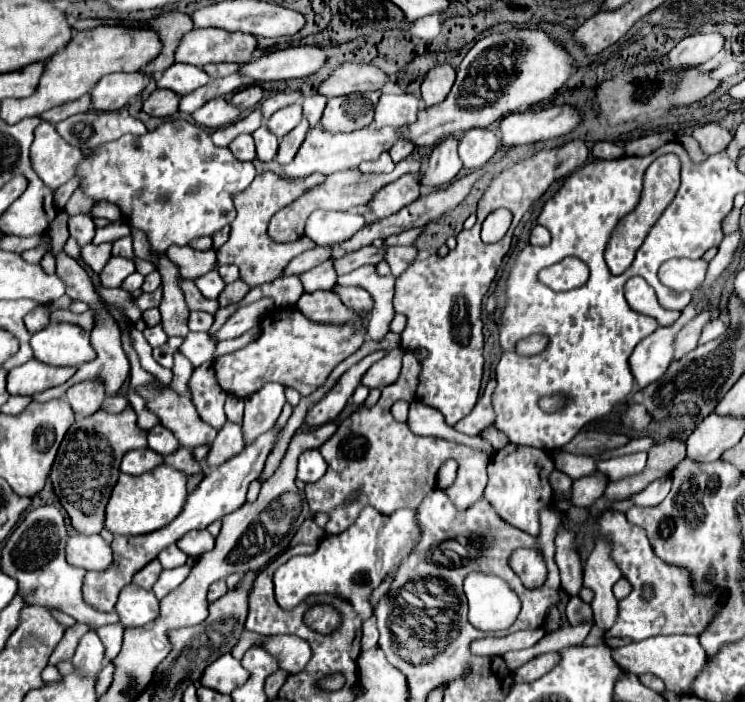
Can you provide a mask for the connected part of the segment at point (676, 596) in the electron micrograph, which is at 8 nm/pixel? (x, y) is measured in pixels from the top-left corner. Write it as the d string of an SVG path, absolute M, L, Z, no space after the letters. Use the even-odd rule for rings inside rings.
M606 511L596 525L596 539L604 537L610 543L610 557L618 563L618 569L624 579L630 581L632 593L624 597L618 603L618 617L616 625L608 629L606 633L611 645L611 649L620 648L632 642L648 639L650 635L662 635L662 633L690 633L690 635L700 635L710 619L716 613L716 603L722 599L718 595L712 597L696 597L690 585L690 575L684 569L676 569L672 565L666 565L660 561L648 539L646 531L628 523L622 513L612 513ZM642 585L652 585L654 587L654 599L644 601L642 599Z

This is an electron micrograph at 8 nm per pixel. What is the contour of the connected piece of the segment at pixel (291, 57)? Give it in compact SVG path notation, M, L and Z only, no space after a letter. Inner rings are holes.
M288 47L246 63L240 73L254 81L286 81L316 73L326 63L326 59L328 55L320 47Z

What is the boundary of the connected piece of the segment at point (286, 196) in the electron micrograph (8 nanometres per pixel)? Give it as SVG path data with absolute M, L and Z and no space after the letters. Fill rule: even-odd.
M272 171L258 175L250 183L250 187L246 187L246 191L242 191L234 197L234 205L236 205L238 215L232 221L230 239L220 249L216 249L218 263L220 265L236 265L240 269L242 281L246 281L248 287L256 287L256 285L262 285L262 283L268 283L268 281L274 281L274 279L282 277L282 273L284 275L300 275L300 273L310 271L316 265L328 261L330 259L330 249L328 247L314 247L314 241L310 241L310 239L302 237L302 239L292 241L292 243L276 243L268 237L270 218L280 209L286 207L290 201L300 197L306 189L323 183L325 179L326 176L317 172L306 177L306 179L286 179L286 177L280 177Z

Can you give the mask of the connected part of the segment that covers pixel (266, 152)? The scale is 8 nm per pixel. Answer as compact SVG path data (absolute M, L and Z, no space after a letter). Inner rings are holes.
M262 125L260 129L256 129L252 133L254 141L256 141L256 153L260 161L272 161L276 157L278 151L278 139Z

